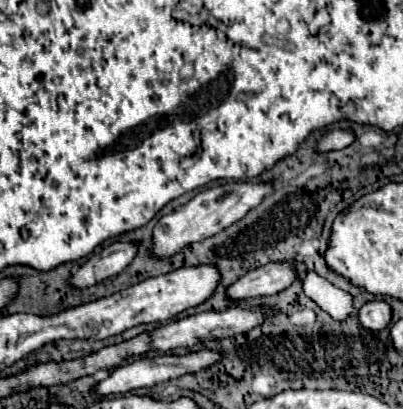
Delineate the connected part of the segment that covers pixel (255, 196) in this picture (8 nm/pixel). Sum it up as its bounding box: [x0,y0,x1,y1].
[153,182,273,258]

